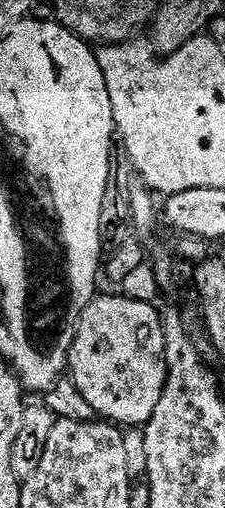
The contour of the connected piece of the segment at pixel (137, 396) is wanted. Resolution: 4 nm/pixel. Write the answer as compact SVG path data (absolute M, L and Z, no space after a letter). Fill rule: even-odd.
M120 295L101 296L94 296L77 321L67 373L98 418L121 427L144 427L165 386L163 317L156 304Z

